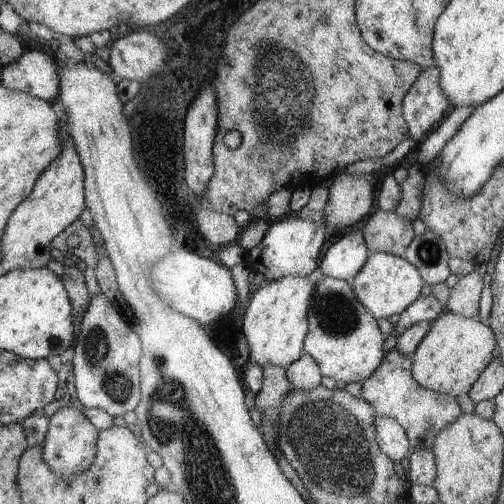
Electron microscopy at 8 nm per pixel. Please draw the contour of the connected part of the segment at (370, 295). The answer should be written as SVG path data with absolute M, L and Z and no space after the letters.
M375 253L369 256L351 284L358 301L378 320L400 315L409 308L421 296L425 283L420 272L404 258L389 253Z

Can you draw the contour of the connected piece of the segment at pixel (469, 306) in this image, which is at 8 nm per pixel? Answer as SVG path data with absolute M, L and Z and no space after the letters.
M473 271L467 276L460 277L458 283L450 290L445 306L450 310L450 313L466 319L478 319L482 290L483 279L480 274Z

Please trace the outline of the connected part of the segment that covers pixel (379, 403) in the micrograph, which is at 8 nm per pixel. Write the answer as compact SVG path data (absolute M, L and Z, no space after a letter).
M397 347L390 350L378 369L362 386L359 398L371 405L376 416L397 421L404 428L412 451L432 449L436 436L453 424L462 413L456 397L433 392L418 385L411 374L412 358L405 356Z

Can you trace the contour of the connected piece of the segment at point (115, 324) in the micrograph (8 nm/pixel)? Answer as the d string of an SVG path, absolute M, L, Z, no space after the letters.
M101 292L91 298L74 346L74 392L82 406L86 409L101 409L113 418L134 411L141 400L141 357L142 348L138 334L132 332L106 296Z

